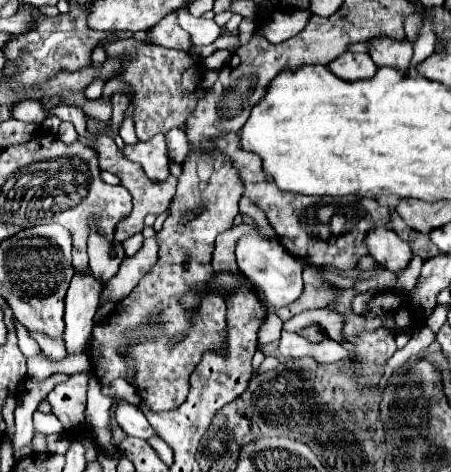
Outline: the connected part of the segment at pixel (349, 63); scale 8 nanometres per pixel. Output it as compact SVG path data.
M343 53L327 65L337 77L345 81L359 81L369 79L377 73L377 65L371 61L369 53Z

